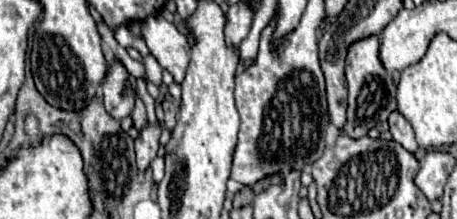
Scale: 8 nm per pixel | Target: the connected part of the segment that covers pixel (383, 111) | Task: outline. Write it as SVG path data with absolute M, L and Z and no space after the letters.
M376 35L366 37L362 41L356 41L348 49L348 57L346 57L348 109L346 109L346 125L342 127L342 131L350 139L358 139L358 137L368 135L370 129L388 121L390 113L398 111L398 107L396 107L396 85L392 81L392 75L384 69L382 61L380 61L378 49L380 49L380 41Z

